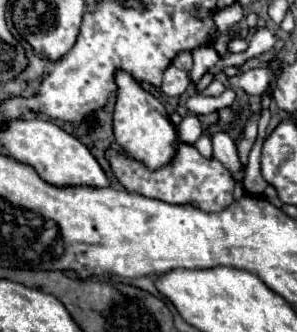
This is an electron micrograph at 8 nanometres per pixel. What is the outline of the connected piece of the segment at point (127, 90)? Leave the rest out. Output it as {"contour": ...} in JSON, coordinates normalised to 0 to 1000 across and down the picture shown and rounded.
{"contour":[[[394,211],[387,223],[394,253],[394,301],[387,301],[387,337],[380,337],[380,380],[387,380],[387,422],[441,458],[461,482],[481,482],[502,506],[542,506],[576,482],[589,464],[596,392],[576,373],[556,319],[495,271],[475,265],[475,253],[421,211]]]}

